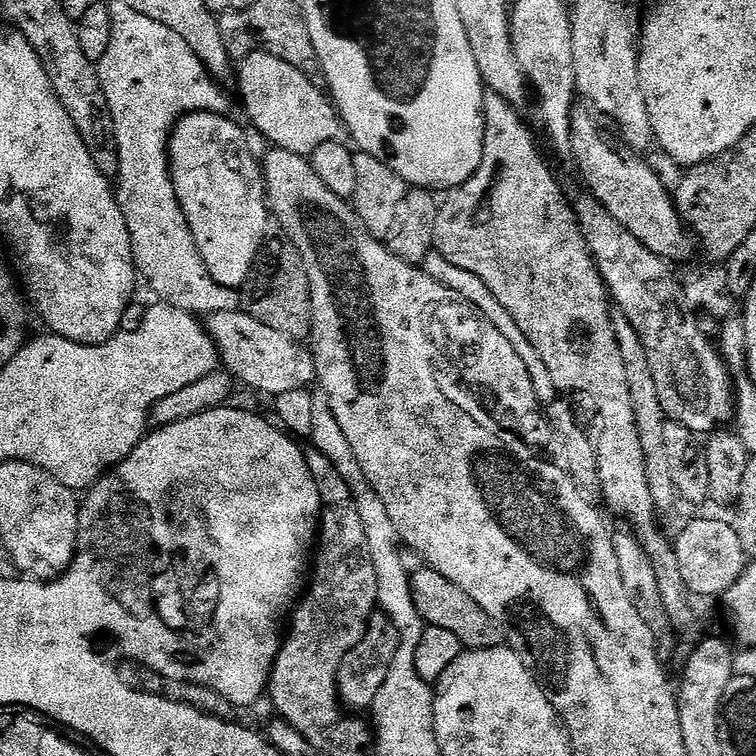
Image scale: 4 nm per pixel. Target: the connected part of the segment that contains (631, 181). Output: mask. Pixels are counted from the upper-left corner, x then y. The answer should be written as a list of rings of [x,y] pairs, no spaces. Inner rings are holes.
[[[577,107],[572,113],[570,156],[571,159],[576,159],[576,164],[580,167],[580,176],[588,187],[585,189],[655,256],[661,256],[673,265],[690,259],[692,248],[694,252],[694,240],[678,214],[669,185],[667,188],[660,181],[659,174],[644,161],[644,158],[628,150],[619,152],[614,145],[607,144],[599,126],[596,125],[597,117],[587,107],[584,108]]]

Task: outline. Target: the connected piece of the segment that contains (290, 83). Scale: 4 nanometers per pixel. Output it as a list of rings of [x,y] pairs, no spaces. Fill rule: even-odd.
[[[257,50],[239,61],[238,76],[239,72],[240,94],[248,116],[271,147],[308,158],[322,142],[330,142],[341,135],[342,121],[335,103],[312,85],[315,84],[313,77],[294,70],[290,62],[282,62],[282,58],[274,58],[274,54]]]

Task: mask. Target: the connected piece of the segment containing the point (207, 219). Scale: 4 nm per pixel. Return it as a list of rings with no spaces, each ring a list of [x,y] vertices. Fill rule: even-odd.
[[[190,112],[176,121],[168,142],[168,163],[172,169],[174,190],[186,214],[198,254],[214,282],[227,288],[243,289],[261,248],[269,235],[270,209],[264,188],[264,169],[258,156],[248,149],[244,132],[227,115],[219,112]]]

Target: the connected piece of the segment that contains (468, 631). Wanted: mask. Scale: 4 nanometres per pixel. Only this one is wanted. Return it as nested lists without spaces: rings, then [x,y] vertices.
[[[420,566],[417,572],[415,569],[411,573],[410,579],[414,606],[425,625],[450,630],[450,634],[454,634],[460,645],[468,650],[498,648],[505,643],[500,625],[494,622],[494,618],[490,618],[490,614],[486,614],[486,610],[482,610],[482,606],[478,606],[478,602],[474,602],[474,598],[470,598],[470,594],[466,594],[466,590],[454,586],[450,578],[438,574],[430,567]]]

